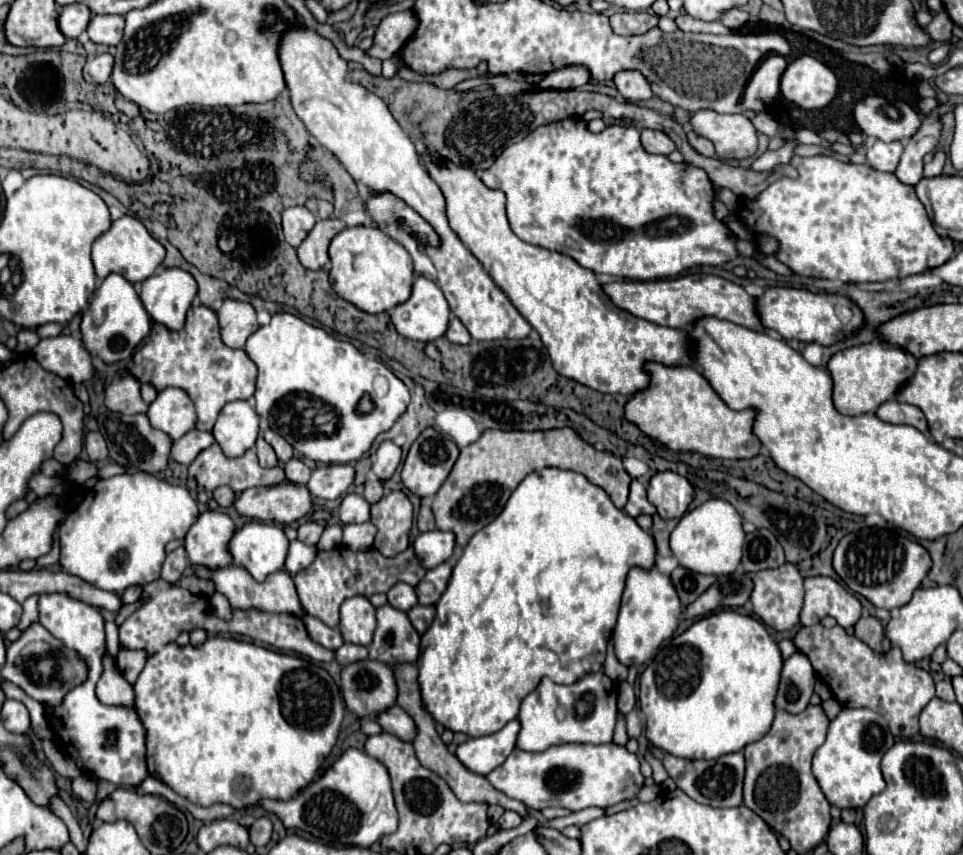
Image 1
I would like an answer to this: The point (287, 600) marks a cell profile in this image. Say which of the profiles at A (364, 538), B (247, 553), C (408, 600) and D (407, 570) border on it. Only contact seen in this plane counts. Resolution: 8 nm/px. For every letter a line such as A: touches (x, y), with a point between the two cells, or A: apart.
A: apart
B: touches (253, 576)
C: apart
D: touches (297, 594)

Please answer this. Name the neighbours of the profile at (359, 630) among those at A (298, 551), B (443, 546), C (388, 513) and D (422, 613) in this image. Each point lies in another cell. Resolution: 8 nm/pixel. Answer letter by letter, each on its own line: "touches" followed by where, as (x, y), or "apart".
A: apart
B: apart
C: apart
D: apart

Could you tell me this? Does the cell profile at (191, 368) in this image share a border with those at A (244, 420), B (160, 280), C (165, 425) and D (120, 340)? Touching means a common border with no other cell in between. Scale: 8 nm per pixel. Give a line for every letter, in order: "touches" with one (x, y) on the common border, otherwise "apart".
A: touches (224, 405)
B: touches (172, 329)
C: touches (188, 396)
D: touches (142, 341)

